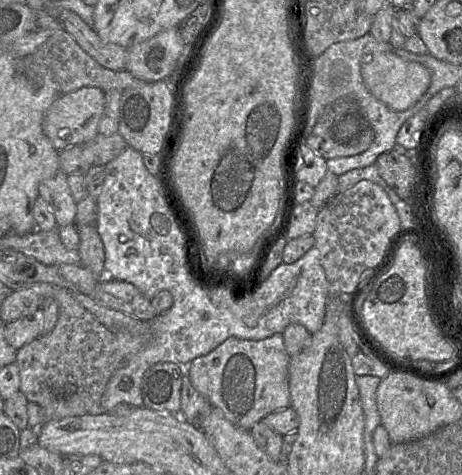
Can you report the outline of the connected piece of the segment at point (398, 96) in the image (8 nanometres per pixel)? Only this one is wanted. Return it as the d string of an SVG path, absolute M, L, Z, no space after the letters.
M393 51L368 52L361 58L361 76L367 89L382 103L395 111L414 106L430 86L429 70L420 63L404 60Z

